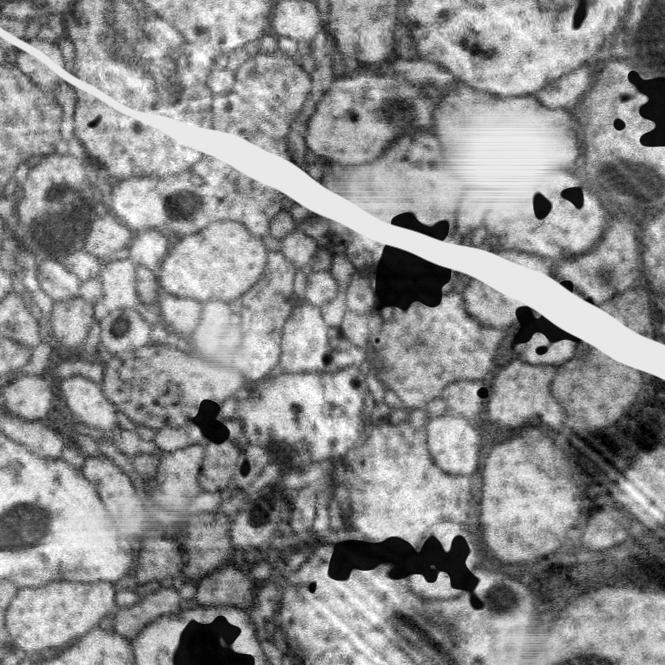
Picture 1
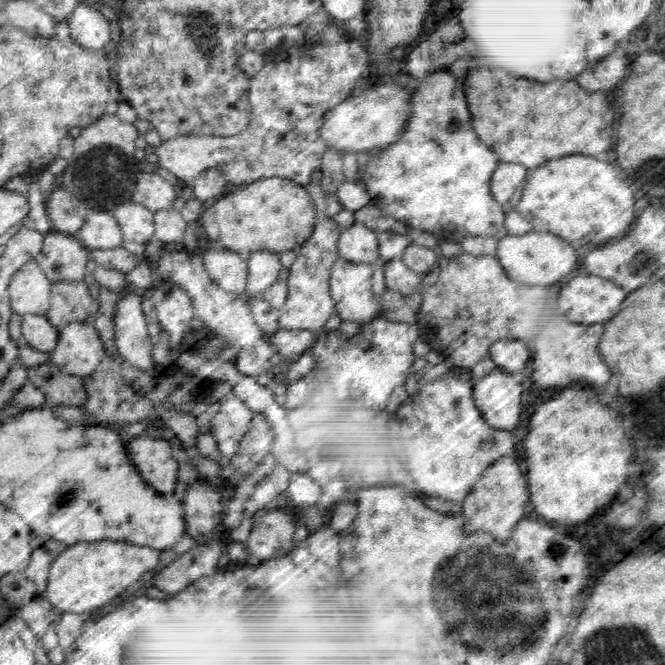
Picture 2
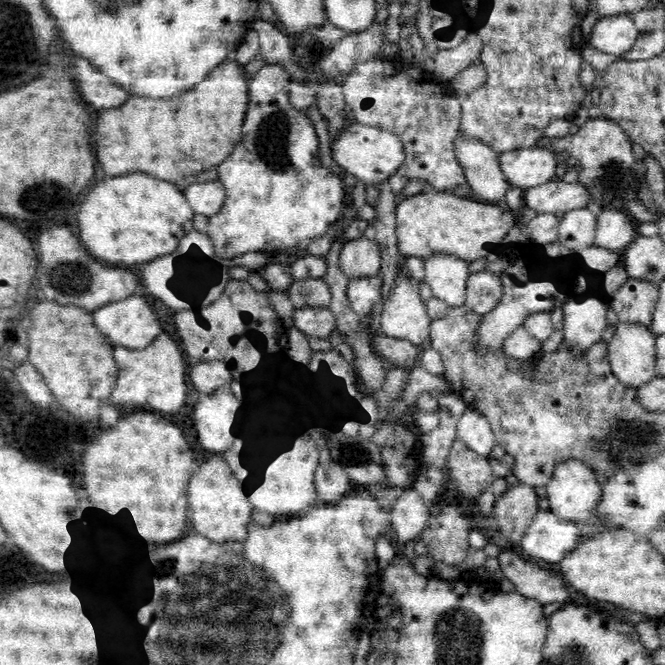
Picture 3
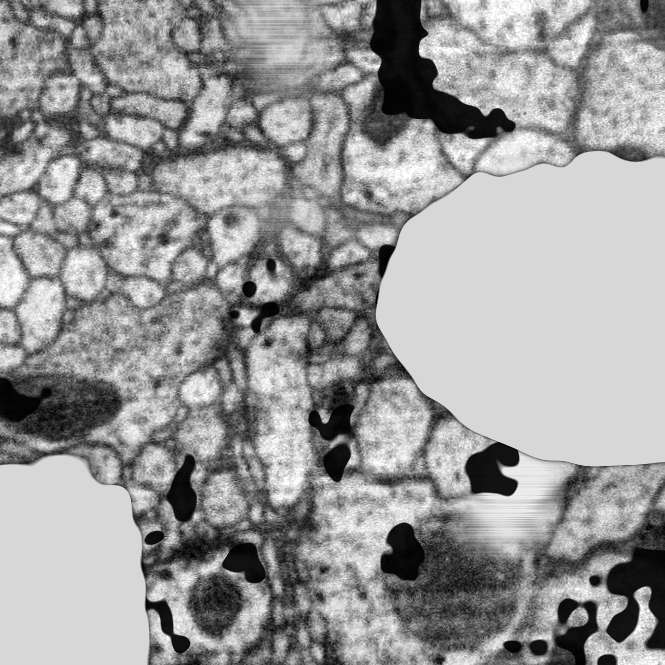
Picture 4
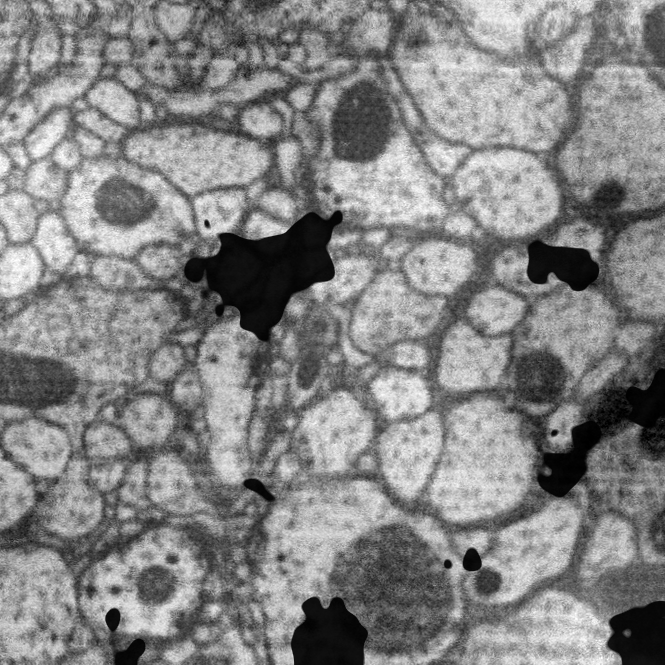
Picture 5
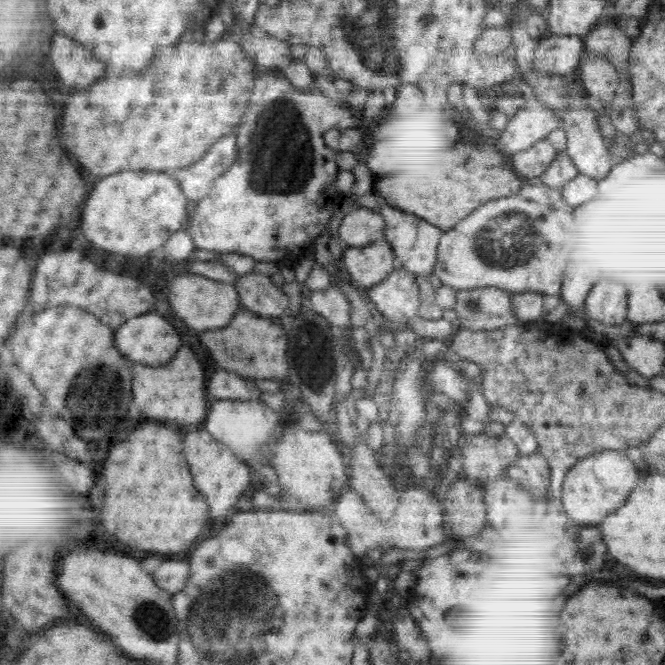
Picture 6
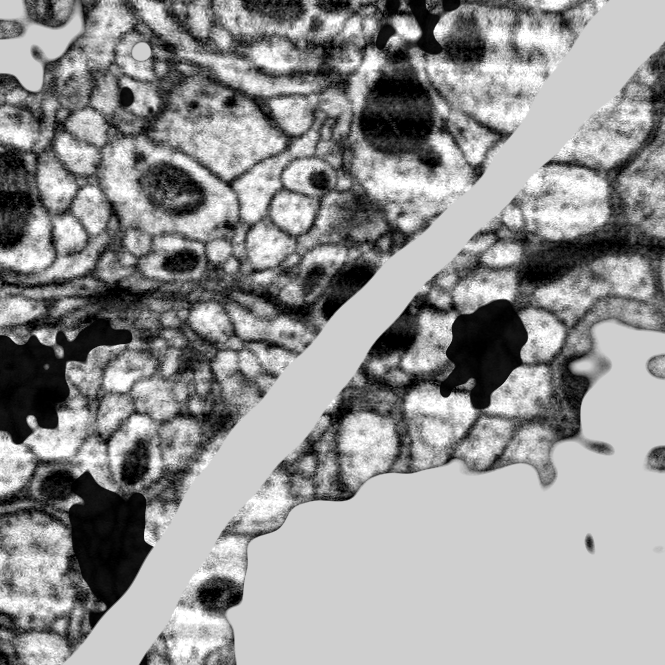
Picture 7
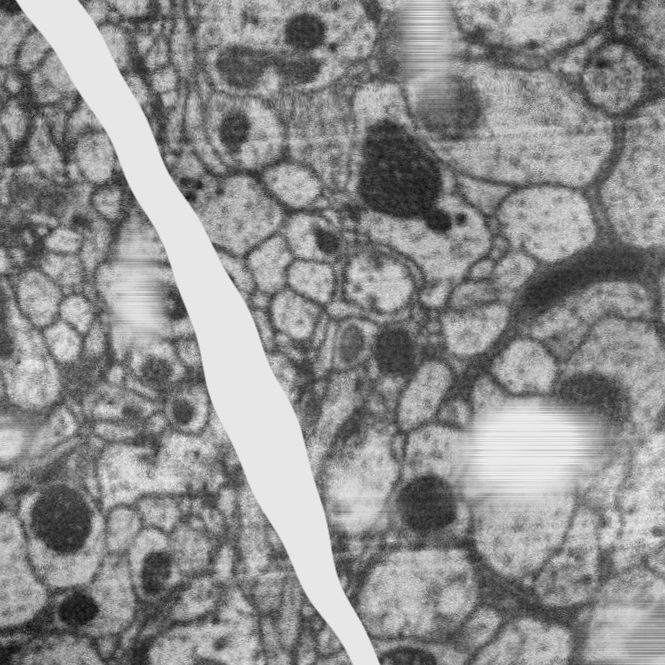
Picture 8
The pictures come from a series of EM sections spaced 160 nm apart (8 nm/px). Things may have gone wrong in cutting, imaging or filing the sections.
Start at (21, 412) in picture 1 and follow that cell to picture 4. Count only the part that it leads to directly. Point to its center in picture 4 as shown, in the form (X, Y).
(40, 314)

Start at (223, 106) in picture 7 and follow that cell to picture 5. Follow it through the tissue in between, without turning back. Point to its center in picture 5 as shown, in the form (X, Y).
(196, 159)

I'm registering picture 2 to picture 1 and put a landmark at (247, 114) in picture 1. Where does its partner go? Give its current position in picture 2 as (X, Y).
(288, 102)

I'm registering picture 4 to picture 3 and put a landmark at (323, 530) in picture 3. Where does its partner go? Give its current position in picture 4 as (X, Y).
(352, 499)

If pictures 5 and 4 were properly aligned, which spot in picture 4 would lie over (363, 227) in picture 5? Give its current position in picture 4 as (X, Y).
(385, 215)

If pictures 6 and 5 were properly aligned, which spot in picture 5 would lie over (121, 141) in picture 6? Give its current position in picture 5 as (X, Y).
(517, 108)

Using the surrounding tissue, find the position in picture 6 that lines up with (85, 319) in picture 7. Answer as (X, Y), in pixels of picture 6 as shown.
(578, 370)

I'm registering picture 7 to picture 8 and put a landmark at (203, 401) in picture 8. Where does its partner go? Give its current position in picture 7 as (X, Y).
(217, 287)

